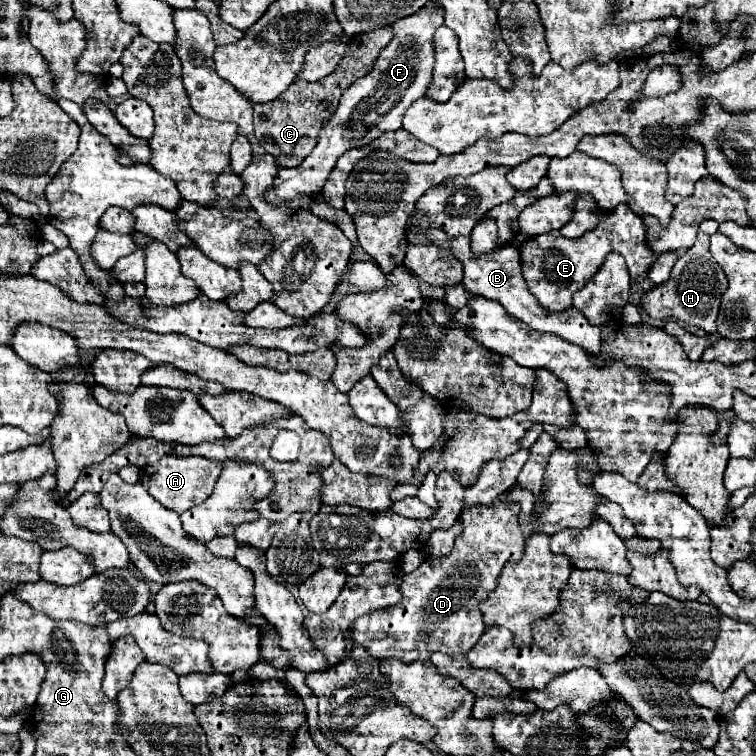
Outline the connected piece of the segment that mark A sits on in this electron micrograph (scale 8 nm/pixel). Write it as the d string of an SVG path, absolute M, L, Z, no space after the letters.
M165 455L161 461L151 463L147 467L141 469L139 473L139 483L149 491L151 497L155 497L163 507L175 511L175 513L183 513L199 503L203 503L211 491L213 485L217 481L221 473L219 465L209 463L203 457L185 457L185 459L177 459L175 455Z

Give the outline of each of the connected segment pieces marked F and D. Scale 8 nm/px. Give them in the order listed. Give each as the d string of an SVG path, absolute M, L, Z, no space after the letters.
M429 1L417 13L403 17L391 25L395 37L379 53L375 67L365 77L357 79L351 87L347 87L347 91L339 101L337 111L319 133L317 147L303 159L303 163L293 169L287 167L279 169L275 185L267 193L267 201L283 203L299 193L317 195L323 189L337 159L347 149L363 147L371 139L377 139L381 133L395 131L401 127L403 115L409 109L409 105L419 97L423 97L427 93L427 87L431 85L431 67L435 65L433 33L441 25L443 25L443 7L435 1Z
M509 491L501 493L493 501L493 507L473 505L463 509L457 519L463 533L455 539L453 551L445 557L433 557L425 561L427 567L417 567L413 573L405 575L401 583L403 599L395 607L355 619L347 633L347 655L357 643L377 659L395 657L415 661L429 659L435 651L453 659L455 655L465 657L485 631L479 603L497 587L503 565L523 557L525 537L519 527L519 503L507 503L507 495Z

